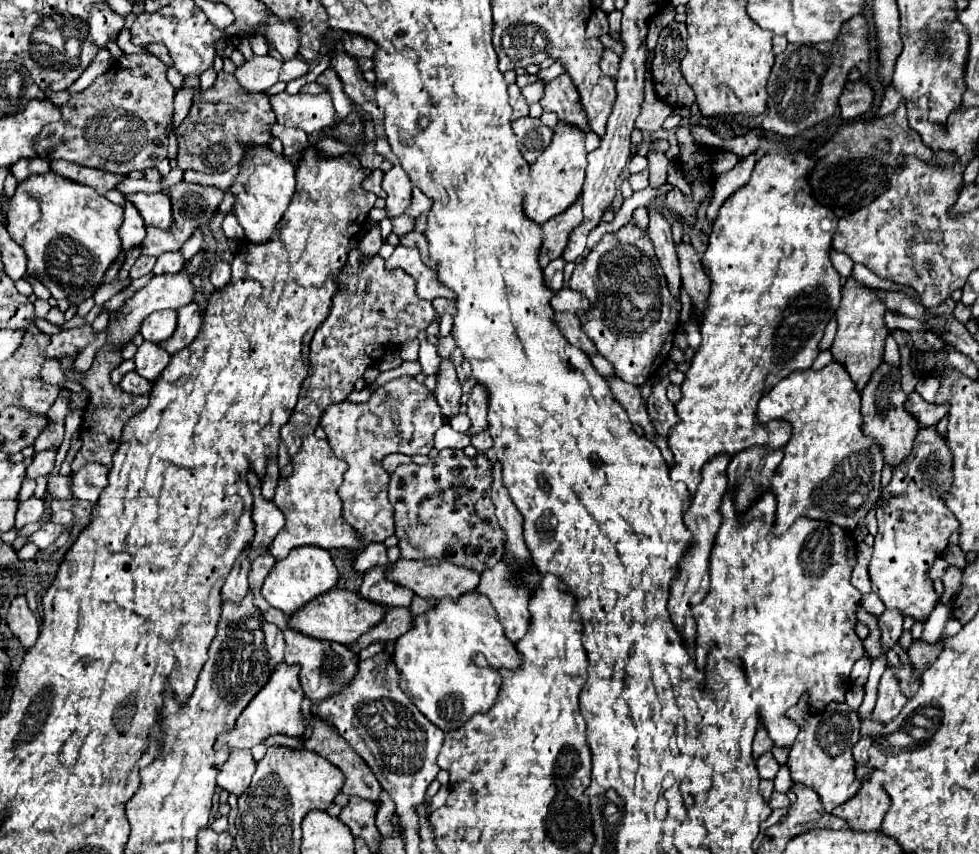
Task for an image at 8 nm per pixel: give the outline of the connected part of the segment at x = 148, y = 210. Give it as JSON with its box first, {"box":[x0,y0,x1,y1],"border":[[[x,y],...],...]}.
{"box":[126,194,172,230],"border":[[[130,194],[126,200],[134,202],[138,212],[144,216],[146,226],[156,226],[160,230],[168,230],[172,226],[172,204],[164,194]]]}

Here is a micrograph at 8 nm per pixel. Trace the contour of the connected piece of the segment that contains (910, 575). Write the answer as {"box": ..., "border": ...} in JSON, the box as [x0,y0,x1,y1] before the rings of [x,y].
{"box":[870,426,960,620],"border":[[[936,426],[920,428],[912,452],[892,470],[892,480],[882,490],[882,498],[876,510],[878,534],[874,540],[874,554],[870,562],[872,592],[880,596],[886,608],[898,608],[904,616],[914,616],[916,620],[926,620],[936,606],[938,596],[928,576],[928,568],[946,550],[950,534],[960,528],[956,516],[952,516],[944,500],[940,500],[940,494],[948,492],[950,486],[952,486],[952,450],[948,448],[948,440],[936,430]]]}

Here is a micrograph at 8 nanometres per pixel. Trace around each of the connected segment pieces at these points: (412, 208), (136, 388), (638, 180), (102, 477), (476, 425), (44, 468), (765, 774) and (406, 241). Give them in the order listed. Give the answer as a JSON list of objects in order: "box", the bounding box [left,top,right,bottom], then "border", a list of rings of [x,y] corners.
[{"box":[406,188,432,218],"border":[[[414,188],[414,192],[412,192],[412,204],[406,208],[406,214],[412,216],[412,218],[418,218],[420,214],[428,212],[430,208],[432,208],[432,200],[420,188]]]},{"box":[120,370,152,396],"border":[[[132,370],[132,372],[128,372],[128,376],[124,376],[124,380],[120,382],[120,388],[122,388],[124,392],[130,392],[130,394],[140,396],[140,394],[150,392],[152,384],[150,384],[148,380],[144,380],[136,370]]]},{"box":[627,167,649,191],"border":[[[648,167],[644,171],[638,173],[638,174],[629,175],[627,180],[631,184],[632,189],[634,191],[643,190],[644,188],[648,187],[649,186],[649,169],[648,169]]]},{"box":[72,464,108,502],"border":[[[88,464],[72,474],[72,492],[80,500],[96,502],[102,488],[108,484],[108,468],[102,464]]]},{"box":[468,386,488,436],"border":[[[476,386],[472,390],[472,396],[468,400],[468,416],[472,420],[472,426],[468,428],[468,436],[476,436],[480,432],[484,432],[488,428],[488,420],[486,420],[486,410],[488,410],[488,398],[484,394],[484,390],[480,386]]]},{"box":[26,450,56,480],"border":[[[46,450],[46,452],[36,454],[34,456],[34,462],[26,470],[26,476],[32,478],[32,480],[36,480],[38,476],[52,472],[52,468],[54,468],[54,456],[56,456],[54,450]]]},{"box":[756,752,780,780],"border":[[[764,752],[758,762],[756,762],[756,768],[758,768],[758,774],[760,778],[768,778],[768,780],[774,780],[774,776],[778,774],[780,770],[780,764],[774,760],[772,752]]]},{"box":[400,232,436,270],"border":[[[408,232],[408,234],[400,236],[400,244],[402,244],[402,246],[416,246],[416,248],[420,248],[422,260],[424,260],[432,270],[436,270],[436,266],[432,266],[432,264],[430,264],[430,258],[428,258],[428,240],[426,240],[426,236],[424,236],[424,234]]]}]

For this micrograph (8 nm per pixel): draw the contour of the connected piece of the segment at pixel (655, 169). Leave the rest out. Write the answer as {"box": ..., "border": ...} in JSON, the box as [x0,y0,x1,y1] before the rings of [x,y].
{"box":[648,152,672,188],"border":[[[648,152],[648,164],[650,164],[650,186],[658,188],[662,182],[666,182],[666,170],[672,164],[664,152]]]}

